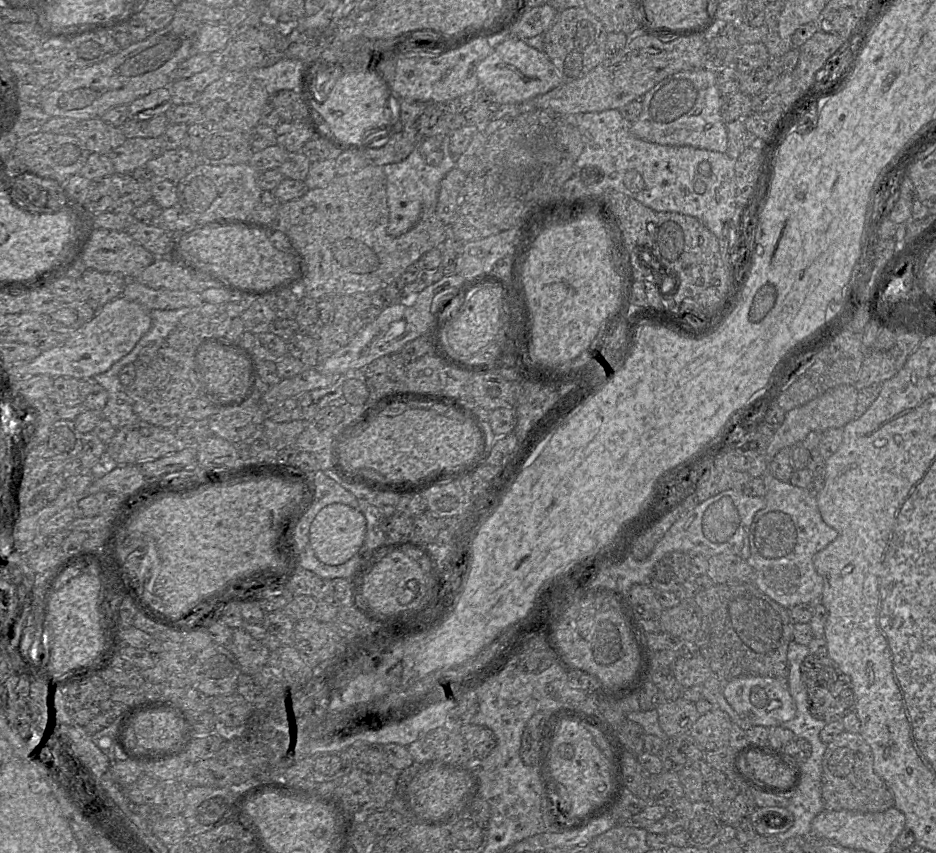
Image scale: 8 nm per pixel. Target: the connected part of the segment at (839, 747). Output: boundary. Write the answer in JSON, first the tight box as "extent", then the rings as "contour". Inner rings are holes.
{"extent":[822,731,894,813],"contour":[[[843,731],[827,744],[822,761],[822,801],[830,811],[875,813],[894,807],[893,793],[876,773],[872,749],[860,733]]]}

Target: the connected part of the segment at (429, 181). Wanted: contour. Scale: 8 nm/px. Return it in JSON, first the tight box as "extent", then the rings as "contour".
{"extent":[383,136,456,236],"contour":[[[449,136],[443,138],[440,148],[443,159],[438,166],[427,164],[425,156],[415,149],[406,159],[383,166],[387,178],[387,198],[390,218],[388,233],[400,236],[420,219],[426,209],[435,209],[438,202],[440,184],[445,175],[456,167],[456,158],[449,149]]]}

